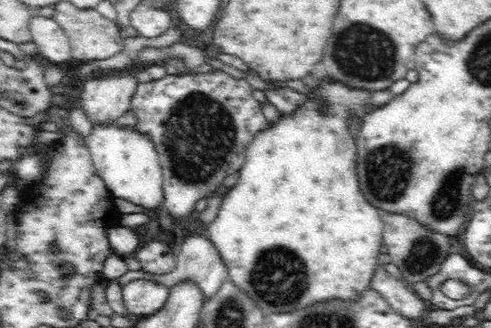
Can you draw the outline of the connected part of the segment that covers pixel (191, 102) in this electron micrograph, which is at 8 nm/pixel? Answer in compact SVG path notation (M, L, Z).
M209 70L208 72L209 73L185 72L175 73L173 75L168 74L164 79L159 79L159 81L140 83L130 103L130 109L137 115L137 123L134 129L137 129L138 133L145 133L145 135L148 135L150 141L152 141L155 148L157 148L163 172L164 182L162 188L165 192L162 205L169 209L169 213L171 213L173 217L185 217L185 215L189 215L189 213L193 211L193 207L195 207L193 203L195 203L197 199L207 197L207 193L211 193L211 191L215 191L215 189L219 187L219 183L221 183L223 177L227 177L227 175L239 171L245 161L245 151L248 150L248 146L252 143L252 139L259 131L264 130L269 123L267 118L263 115L260 102L253 98L251 94L254 89L250 83L247 83L245 79L234 79L231 75L228 75L222 70Z

